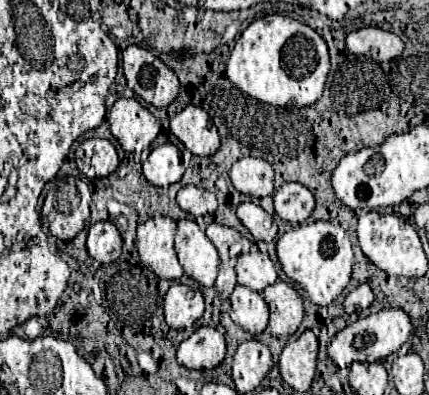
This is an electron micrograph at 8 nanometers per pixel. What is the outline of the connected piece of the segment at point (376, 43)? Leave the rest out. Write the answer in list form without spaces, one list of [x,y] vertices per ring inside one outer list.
[[[362,27],[346,37],[346,49],[354,55],[370,55],[370,51],[376,49],[378,61],[392,61],[404,51],[404,43],[390,31],[382,31],[378,27]]]

